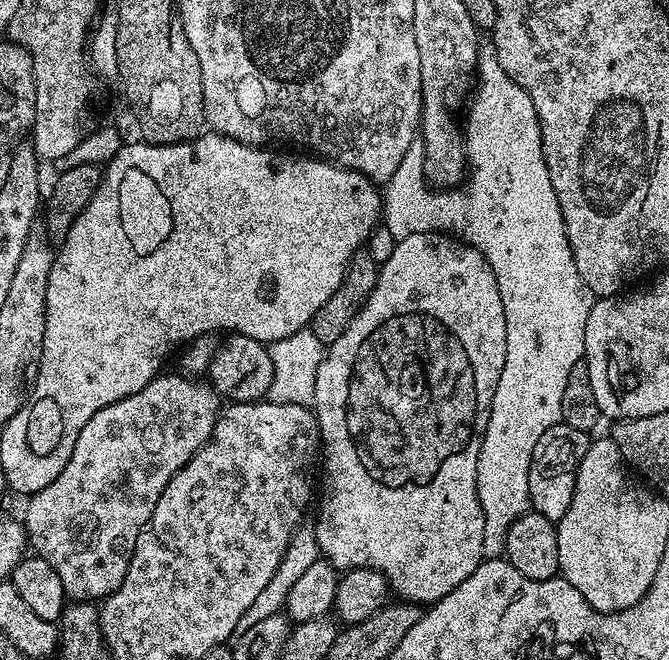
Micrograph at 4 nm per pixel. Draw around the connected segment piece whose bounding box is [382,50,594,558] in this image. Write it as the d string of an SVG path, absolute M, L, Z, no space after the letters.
M481 51L479 76L472 105L468 108L468 121L462 124L466 183L437 190L424 175L423 143L412 144L398 170L394 170L388 183L383 185L382 226L390 230L397 241L423 232L442 232L462 238L486 257L498 278L498 290L506 314L506 366L502 366L502 374L494 390L494 402L478 454L476 479L478 502L484 515L484 554L485 557L496 558L504 551L510 526L514 526L523 512L529 511L530 458L534 454L534 446L538 446L538 438L542 438L550 426L562 421L562 393L566 390L570 370L584 359L586 318L590 318L594 297L586 282L582 282L578 266L574 266L574 254L566 238L566 222L558 206L558 194L554 194L554 186L550 186L540 123L534 102L530 102L530 94L526 94L526 90L515 84L506 70L502 70L495 51Z

